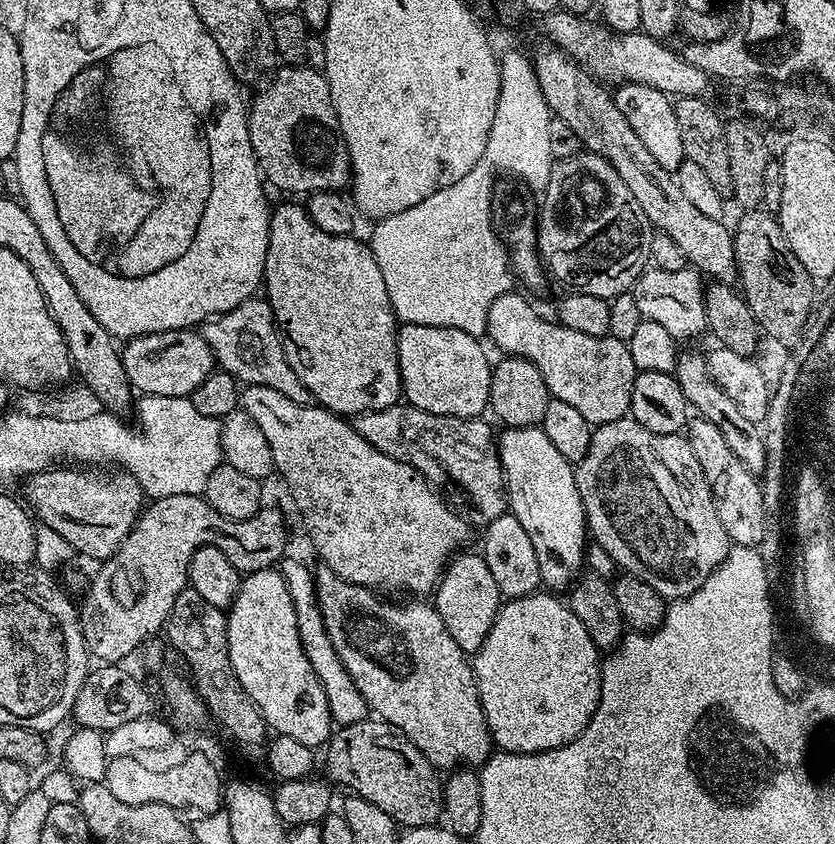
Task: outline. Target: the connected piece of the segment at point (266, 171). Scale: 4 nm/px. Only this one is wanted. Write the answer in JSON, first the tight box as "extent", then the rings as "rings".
{"extent":[246,66,352,194],"rings":[[[280,66],[271,76],[272,81],[246,108],[250,142],[263,179],[280,186],[285,194],[347,189],[352,159],[342,138],[327,75],[305,66]]]}

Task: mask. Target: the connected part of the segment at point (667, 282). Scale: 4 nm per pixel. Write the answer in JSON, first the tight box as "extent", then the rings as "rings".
{"extent":[630,266,705,342],"rings":[[[655,266],[645,267],[630,291],[634,302],[638,302],[638,310],[645,320],[658,322],[677,341],[684,342],[691,336],[696,336],[705,331],[704,322],[704,289],[705,281],[701,273],[691,266],[682,270],[662,270]]]}

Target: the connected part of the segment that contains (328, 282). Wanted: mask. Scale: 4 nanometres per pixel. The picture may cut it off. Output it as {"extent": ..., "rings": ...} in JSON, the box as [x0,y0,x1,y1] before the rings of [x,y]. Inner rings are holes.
{"extent":[262,203,401,418],"rings":[[[277,203],[270,212],[272,221],[268,231],[262,292],[276,316],[276,326],[284,339],[284,353],[290,366],[294,366],[294,374],[302,378],[304,388],[310,390],[319,407],[345,418],[386,410],[401,403],[396,345],[398,321],[371,247],[365,241],[363,244],[356,240],[355,235],[335,236],[326,234],[326,230],[318,230],[318,226],[308,218],[307,207],[300,205],[299,208],[288,203]]]}

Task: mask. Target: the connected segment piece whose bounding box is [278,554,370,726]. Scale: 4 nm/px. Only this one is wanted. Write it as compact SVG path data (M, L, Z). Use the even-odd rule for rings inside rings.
M288 554L279 561L278 570L282 578L286 578L290 598L294 598L294 614L298 614L298 638L302 638L302 650L306 650L306 658L310 658L310 666L314 666L314 674L318 674L318 682L322 682L322 690L326 690L326 702L330 706L333 725L358 723L369 715L370 709L362 694L358 694L358 686L354 686L350 674L346 674L342 658L338 658L338 650L334 650L334 642L330 640L322 610L318 606L313 569L308 569L302 561Z

